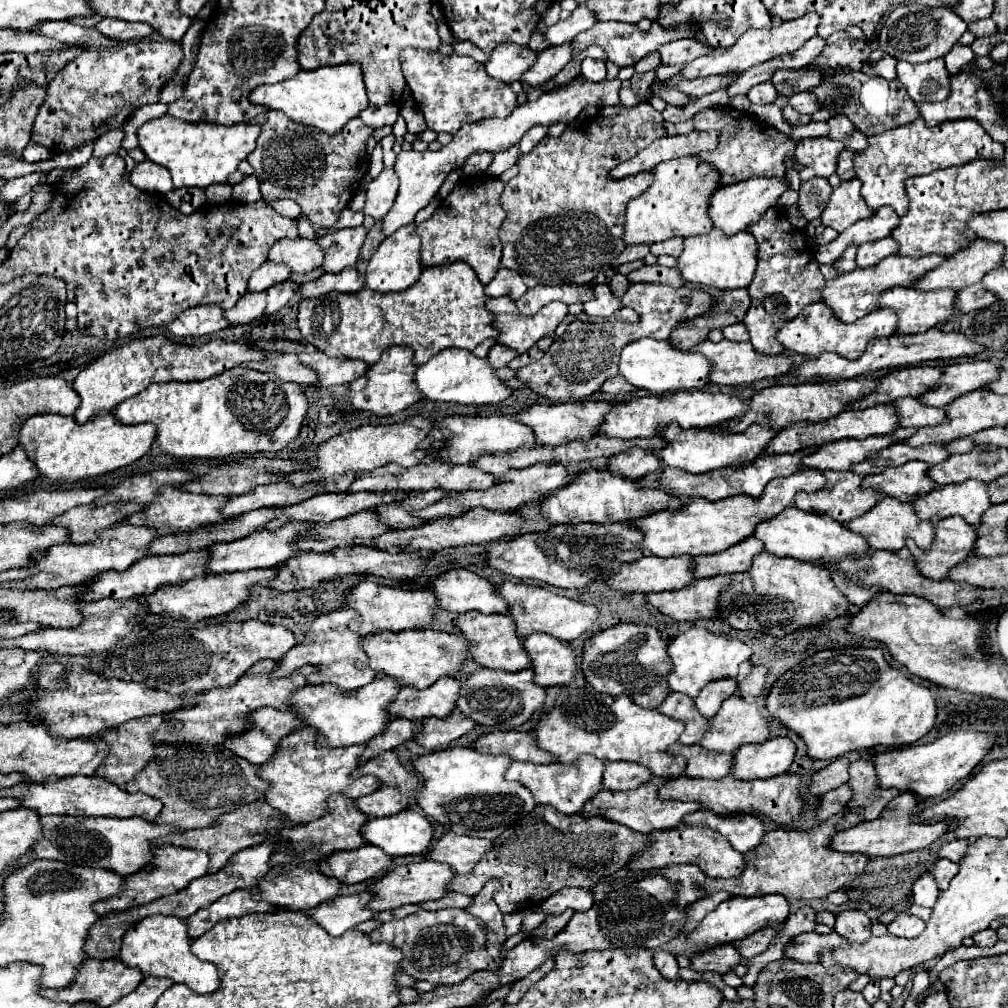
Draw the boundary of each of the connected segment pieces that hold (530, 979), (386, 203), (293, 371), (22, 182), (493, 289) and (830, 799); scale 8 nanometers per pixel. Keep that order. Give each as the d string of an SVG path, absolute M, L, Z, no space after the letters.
M549 961L545 967L541 967L541 969L537 969L537 971L533 971L531 975L527 975L525 979L521 979L521 981L517 981L513 987L511 987L511 991L509 991L509 995L505 997L505 1003L519 1003L519 999L525 995L525 991L537 981L537 979L541 979L541 975L545 975L545 973L549 973L551 969L553 969L553 961Z
M383 169L377 179L373 179L367 187L367 199L363 207L363 215L371 215L373 219L383 219L383 215L391 209L397 195L397 175L393 169Z
M271 353L261 361L249 363L249 367L257 369L257 371L275 373L283 381L293 381L293 383L299 383L305 387L309 387L313 381L317 381L317 375L313 373L313 369L301 365L297 361L297 355L291 355L291 353Z
M31 173L31 175L23 175L11 181L5 181L3 189L1 189L1 199L5 199L5 203L19 199L21 195L25 195L33 185L37 185L41 181L41 173Z
M501 267L497 271L497 275L493 277L493 281L485 287L485 295L489 295L489 297L503 297L503 295L507 295L507 297L511 297L515 301L519 297L523 297L525 291L527 291L527 285L523 283L521 275L517 271L505 269L505 267Z
M843 785L843 787L839 787L839 789L829 791L827 795L823 795L821 809L819 809L817 817L819 817L819 819L829 819L831 815L835 815L835 813L839 813L839 811L845 811L851 797L853 797L853 793L851 793L851 787L849 787L849 785Z

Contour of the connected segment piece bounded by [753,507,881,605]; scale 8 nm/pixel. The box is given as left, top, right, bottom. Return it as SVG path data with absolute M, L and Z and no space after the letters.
M787 507L781 515L777 515L773 519L767 519L765 523L759 523L753 535L765 543L765 551L769 551L769 553L773 553L777 557L791 557L791 559L811 561L811 563L823 561L823 565L829 569L831 579L837 585L837 589L843 591L843 595L855 605L865 605L873 597L877 597L881 593L879 587L865 587L861 581L849 579L837 567L841 563L841 559L845 559L845 557L859 559L859 557L871 555L873 549L869 547L869 543L867 543L867 539L863 535L857 535L857 533L849 531L845 525L829 519L827 515L817 515L817 513L801 511L797 507Z

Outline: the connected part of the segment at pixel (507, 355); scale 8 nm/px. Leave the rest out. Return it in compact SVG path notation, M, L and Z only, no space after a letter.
M495 343L495 345L489 349L487 361L489 361L489 365L491 365L493 369L497 369L497 367L505 367L505 365L507 365L511 359L515 359L515 357L517 357L515 351L511 351L511 349L505 347L505 345Z

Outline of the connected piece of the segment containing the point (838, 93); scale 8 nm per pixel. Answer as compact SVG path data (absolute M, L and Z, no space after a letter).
M841 67L833 71L821 71L821 77L823 77L821 85L813 87L813 91L809 93L815 95L815 99L821 103L823 109L833 111L835 115L849 117L849 121L857 127L857 131L861 131L867 137L911 123L919 117L917 105L909 99L905 87L901 87L897 79L889 83L881 77L873 77L873 75L865 75L863 71L849 71Z

